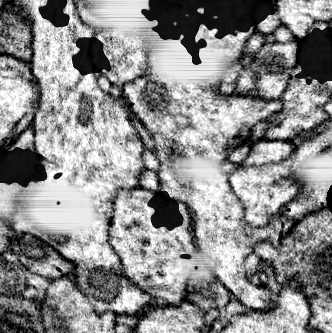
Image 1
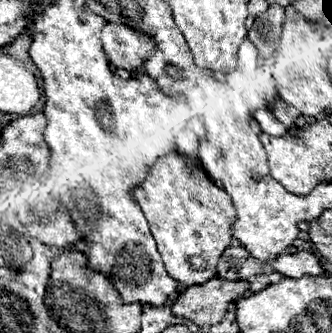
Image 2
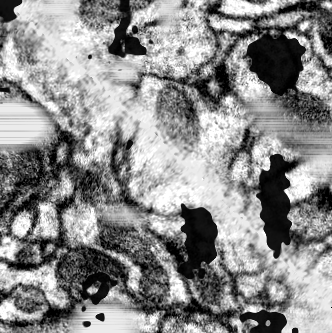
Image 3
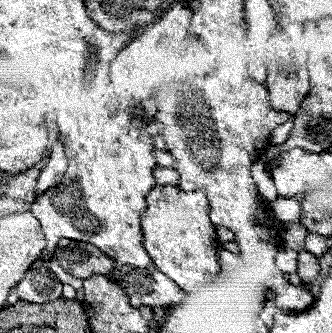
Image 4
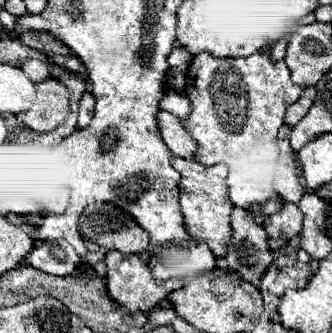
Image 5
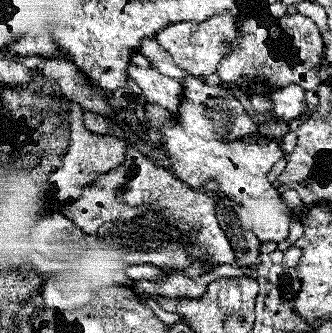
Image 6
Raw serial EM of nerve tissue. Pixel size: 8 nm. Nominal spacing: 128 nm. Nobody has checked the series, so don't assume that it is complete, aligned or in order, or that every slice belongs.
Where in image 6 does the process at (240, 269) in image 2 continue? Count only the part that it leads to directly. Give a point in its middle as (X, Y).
(237, 224)

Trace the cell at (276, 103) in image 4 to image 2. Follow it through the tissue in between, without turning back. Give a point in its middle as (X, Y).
(265, 31)

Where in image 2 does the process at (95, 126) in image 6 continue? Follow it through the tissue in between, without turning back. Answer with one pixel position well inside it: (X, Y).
(8, 170)

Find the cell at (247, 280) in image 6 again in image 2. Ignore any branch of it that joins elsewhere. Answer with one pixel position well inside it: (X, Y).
(208, 302)

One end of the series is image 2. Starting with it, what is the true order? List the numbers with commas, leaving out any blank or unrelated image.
2, 1, 4, 5, 3, 6

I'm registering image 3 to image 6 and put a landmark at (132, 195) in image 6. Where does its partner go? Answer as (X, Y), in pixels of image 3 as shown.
(100, 227)

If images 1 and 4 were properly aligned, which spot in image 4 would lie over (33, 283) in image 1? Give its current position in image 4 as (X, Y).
(62, 286)

